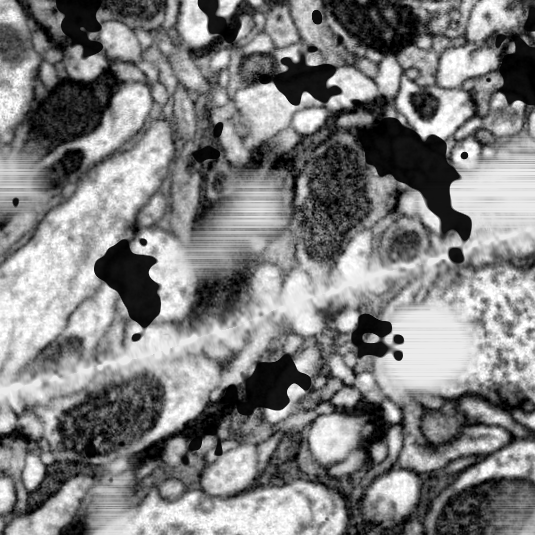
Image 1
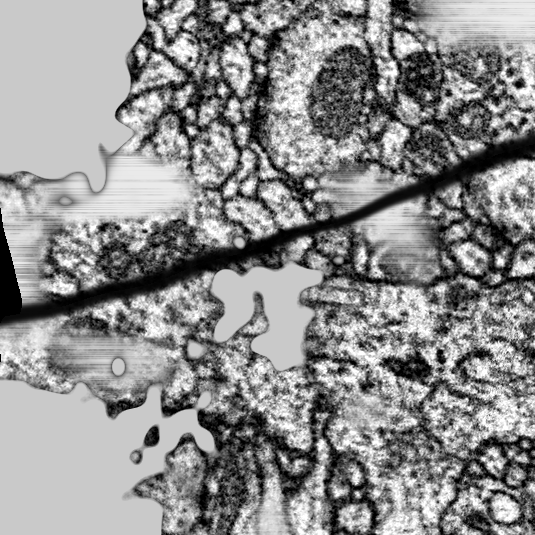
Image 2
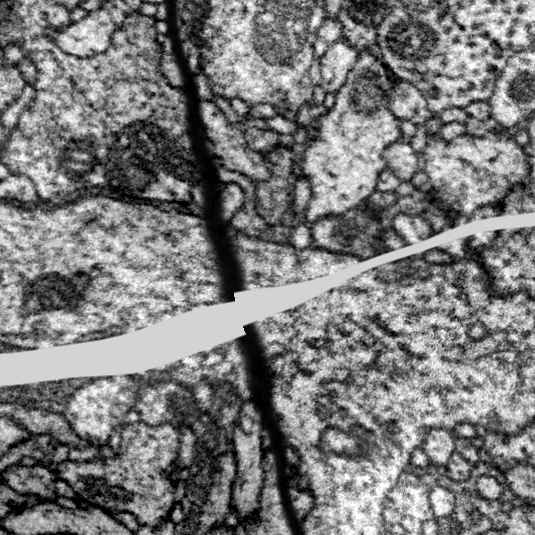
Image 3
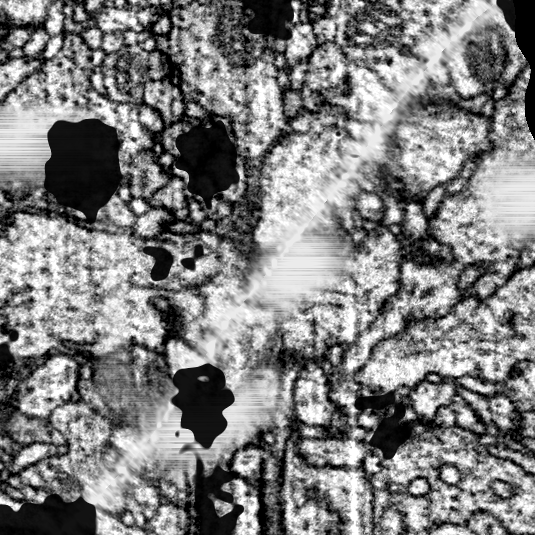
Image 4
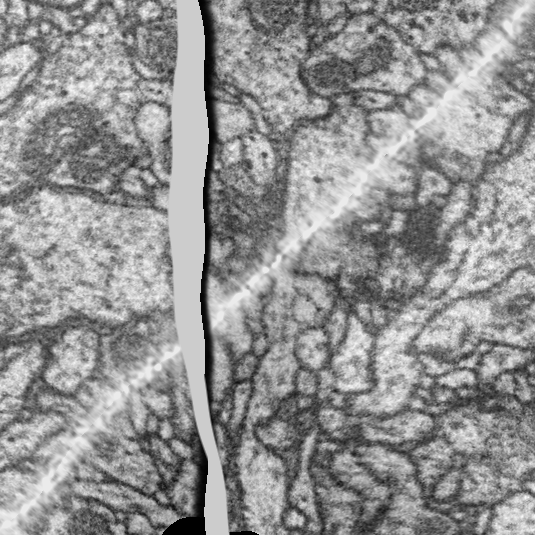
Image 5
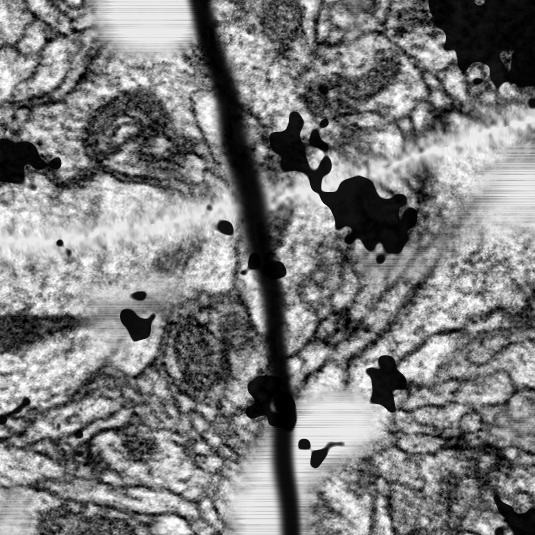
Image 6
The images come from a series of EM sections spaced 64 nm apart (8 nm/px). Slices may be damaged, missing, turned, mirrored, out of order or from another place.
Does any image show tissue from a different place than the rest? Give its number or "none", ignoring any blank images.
1

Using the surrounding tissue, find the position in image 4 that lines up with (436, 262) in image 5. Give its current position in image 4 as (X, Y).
(384, 292)

